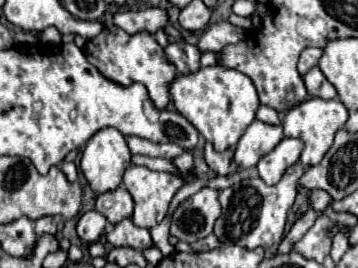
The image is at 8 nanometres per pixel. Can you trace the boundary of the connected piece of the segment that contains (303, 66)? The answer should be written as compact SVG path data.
M311 46L311 48L305 48L305 50L301 52L301 58L299 58L299 74L305 76L313 66L317 66L321 54L323 54L321 48L313 48L313 46Z

